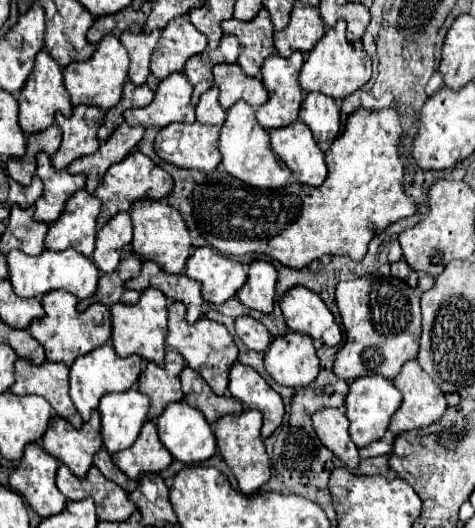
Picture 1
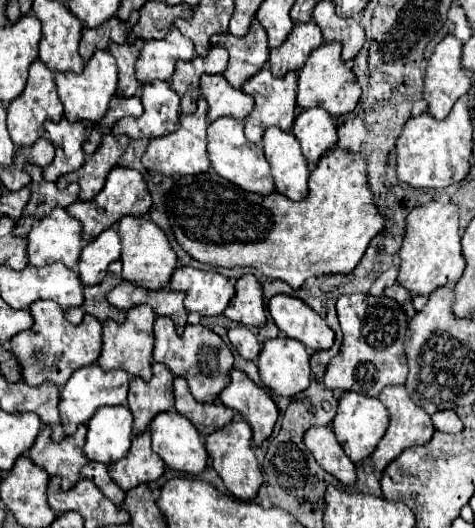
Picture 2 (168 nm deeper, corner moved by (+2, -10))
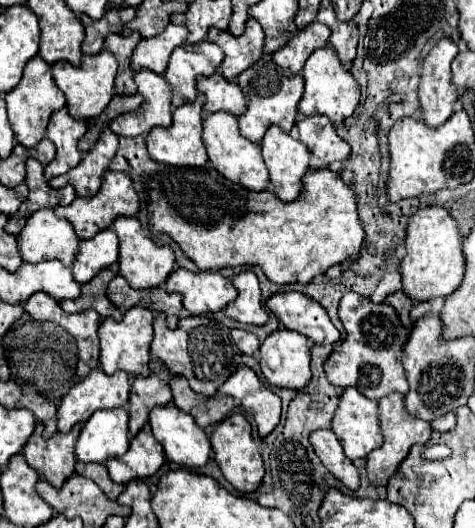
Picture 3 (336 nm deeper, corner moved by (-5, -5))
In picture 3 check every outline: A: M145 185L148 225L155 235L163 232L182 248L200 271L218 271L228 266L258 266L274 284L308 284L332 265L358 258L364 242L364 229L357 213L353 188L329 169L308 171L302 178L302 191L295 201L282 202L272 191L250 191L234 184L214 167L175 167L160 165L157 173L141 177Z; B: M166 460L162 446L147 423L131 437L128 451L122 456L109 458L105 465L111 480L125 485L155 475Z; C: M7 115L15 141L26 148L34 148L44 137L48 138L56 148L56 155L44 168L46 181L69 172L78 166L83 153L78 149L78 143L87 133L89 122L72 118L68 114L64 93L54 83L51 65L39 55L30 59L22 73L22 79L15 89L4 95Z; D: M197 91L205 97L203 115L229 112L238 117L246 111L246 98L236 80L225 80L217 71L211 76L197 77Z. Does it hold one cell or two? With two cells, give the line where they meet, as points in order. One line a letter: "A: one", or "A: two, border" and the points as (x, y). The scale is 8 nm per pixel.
A: one
B: one
C: two, border (64, 107), (56, 109), (50, 115), (45, 127), (45, 136)
D: one

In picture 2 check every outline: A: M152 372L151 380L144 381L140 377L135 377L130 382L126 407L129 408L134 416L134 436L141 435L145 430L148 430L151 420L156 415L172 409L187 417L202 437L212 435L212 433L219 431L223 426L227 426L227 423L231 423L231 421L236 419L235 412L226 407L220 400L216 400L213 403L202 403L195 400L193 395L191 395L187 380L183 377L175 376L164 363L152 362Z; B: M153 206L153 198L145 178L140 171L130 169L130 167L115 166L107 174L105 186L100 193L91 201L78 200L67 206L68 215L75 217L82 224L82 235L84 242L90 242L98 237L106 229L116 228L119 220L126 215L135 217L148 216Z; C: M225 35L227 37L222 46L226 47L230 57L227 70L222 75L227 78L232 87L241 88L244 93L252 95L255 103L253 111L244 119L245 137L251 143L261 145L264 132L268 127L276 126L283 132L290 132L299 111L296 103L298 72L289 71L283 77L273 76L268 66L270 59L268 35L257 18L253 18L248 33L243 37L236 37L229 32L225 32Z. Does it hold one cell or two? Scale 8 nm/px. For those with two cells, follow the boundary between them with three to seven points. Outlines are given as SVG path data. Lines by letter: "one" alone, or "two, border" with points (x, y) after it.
A: two, border (176, 376), (171, 383), (174, 399), (173, 408)
B: one
C: two, border (268, 66), (249, 77), (241, 87)

